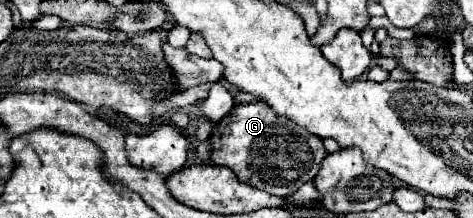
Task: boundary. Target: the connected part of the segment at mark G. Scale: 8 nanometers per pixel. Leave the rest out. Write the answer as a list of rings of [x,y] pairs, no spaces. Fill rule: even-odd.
[[[257,100],[249,104],[237,104],[211,132],[211,164],[227,166],[245,184],[259,188],[267,194],[287,198],[297,192],[305,182],[313,180],[323,156],[319,138],[291,120],[283,120],[271,112],[271,108]]]

